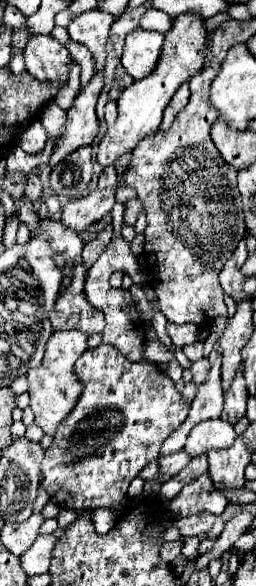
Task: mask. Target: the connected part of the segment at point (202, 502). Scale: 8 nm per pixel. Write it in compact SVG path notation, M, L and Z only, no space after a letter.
M199 476L171 500L171 512L179 516L189 516L197 512L210 512L218 516L223 513L225 506L225 496L213 486L209 476Z

